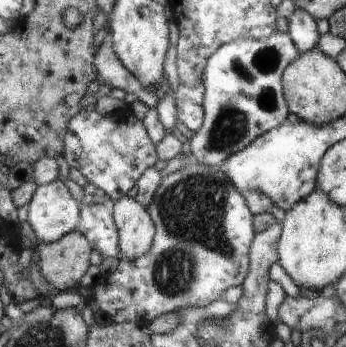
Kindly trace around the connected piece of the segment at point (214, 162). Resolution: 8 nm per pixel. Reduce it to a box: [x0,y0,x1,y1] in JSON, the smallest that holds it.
[189,33,301,168]

